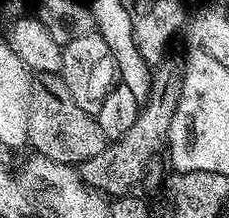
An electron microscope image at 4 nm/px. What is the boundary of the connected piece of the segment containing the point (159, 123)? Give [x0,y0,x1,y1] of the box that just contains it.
[80,61,183,197]

